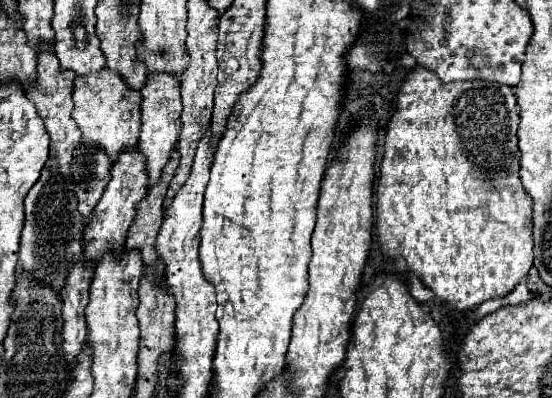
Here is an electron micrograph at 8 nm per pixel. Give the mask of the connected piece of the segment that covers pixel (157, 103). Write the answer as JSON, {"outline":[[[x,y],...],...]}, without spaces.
{"outline":[[[149,74],[147,82],[141,90],[141,136],[139,136],[139,150],[147,158],[147,168],[149,168],[149,186],[153,186],[159,176],[163,166],[169,160],[169,154],[173,152],[179,130],[181,130],[181,90],[179,90],[179,80],[173,74]]]}

